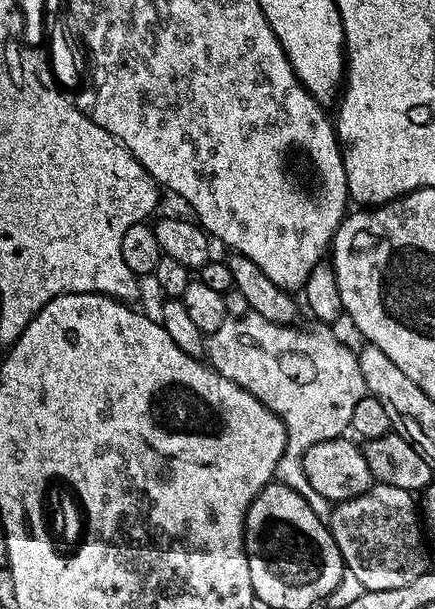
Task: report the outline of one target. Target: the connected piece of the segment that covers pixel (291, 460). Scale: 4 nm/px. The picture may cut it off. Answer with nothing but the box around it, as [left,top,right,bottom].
[205,312,368,524]

